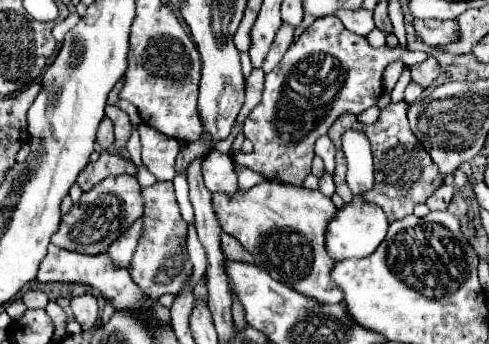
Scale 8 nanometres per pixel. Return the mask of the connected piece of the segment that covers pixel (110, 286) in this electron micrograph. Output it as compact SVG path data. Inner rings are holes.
M49 244L47 256L43 258L43 262L39 266L37 278L39 278L39 282L83 282L83 284L91 284L105 298L113 300L117 310L135 310L135 308L141 306L141 298L143 298L143 292L135 286L135 282L131 280L129 272L127 270L117 270L109 262L107 254L85 256L85 254L63 250L63 248L55 246L55 244Z

